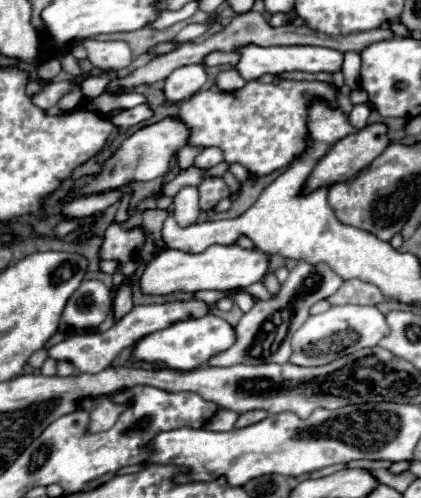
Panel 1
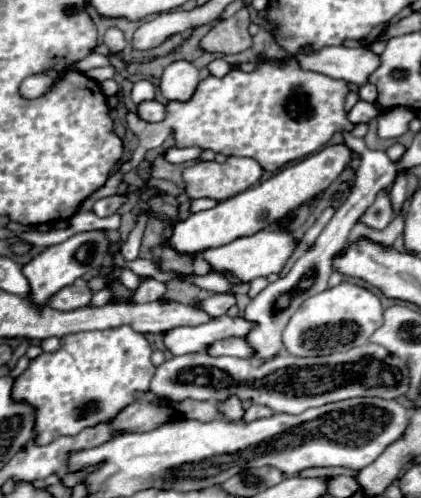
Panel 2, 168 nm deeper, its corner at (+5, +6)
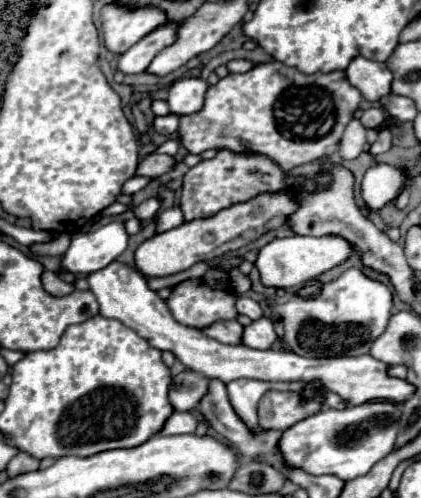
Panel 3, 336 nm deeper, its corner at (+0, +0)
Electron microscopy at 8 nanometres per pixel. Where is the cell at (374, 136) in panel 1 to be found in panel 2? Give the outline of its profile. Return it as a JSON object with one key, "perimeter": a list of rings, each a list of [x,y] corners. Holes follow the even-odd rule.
{"perimeter":[[[344,144],[338,146],[326,146],[320,152],[284,168],[282,172],[274,174],[266,182],[258,182],[256,186],[218,202],[210,210],[202,210],[196,214],[190,214],[186,220],[178,220],[172,228],[172,236],[168,240],[168,246],[176,250],[180,256],[194,256],[208,248],[224,246],[236,238],[252,236],[264,228],[274,226],[278,220],[288,216],[294,208],[308,202],[310,198],[324,192],[346,168],[352,158],[352,150]]]}

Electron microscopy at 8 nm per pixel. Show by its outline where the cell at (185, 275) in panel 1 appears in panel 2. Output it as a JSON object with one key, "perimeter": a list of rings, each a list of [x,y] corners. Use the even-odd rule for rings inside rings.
{"perimeter":[[[260,230],[252,236],[244,236],[244,238],[236,238],[230,244],[218,246],[218,248],[210,248],[206,250],[202,256],[206,262],[210,262],[216,270],[230,270],[234,272],[242,282],[250,282],[258,276],[270,276],[270,274],[280,274],[282,268],[286,266],[288,258],[296,252],[298,248],[298,240],[290,234],[290,232],[280,232],[280,230]]]}

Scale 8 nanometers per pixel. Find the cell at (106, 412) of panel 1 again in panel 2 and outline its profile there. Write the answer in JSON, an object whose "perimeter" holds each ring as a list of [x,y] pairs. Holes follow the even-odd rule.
{"perimeter":[[[118,326],[108,330],[66,334],[60,338],[60,348],[56,352],[42,352],[40,356],[32,358],[28,368],[14,378],[12,398],[34,408],[34,442],[44,446],[60,436],[76,436],[84,428],[112,422],[126,406],[136,402],[136,392],[150,390],[150,380],[156,372],[150,356],[152,346],[144,334],[132,330],[130,326]]]}

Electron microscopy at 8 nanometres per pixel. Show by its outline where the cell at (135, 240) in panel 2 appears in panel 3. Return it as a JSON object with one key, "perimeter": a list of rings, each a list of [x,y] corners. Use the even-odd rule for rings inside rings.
{"perimeter":[[[149,198],[149,200],[143,200],[135,208],[135,218],[139,218],[139,220],[151,220],[157,212],[159,212],[159,200],[157,198]]]}

